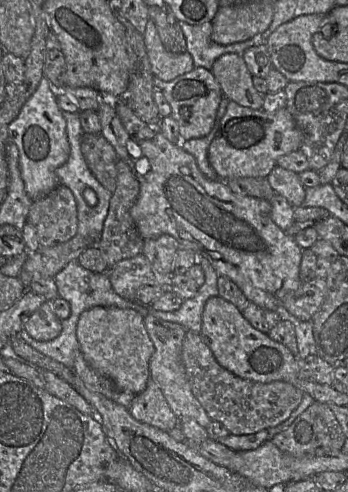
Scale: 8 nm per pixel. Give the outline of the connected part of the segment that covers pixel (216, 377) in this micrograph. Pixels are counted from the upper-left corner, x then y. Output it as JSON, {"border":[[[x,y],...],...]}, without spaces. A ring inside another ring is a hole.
{"border":[[[186,333],[181,357],[193,395],[208,417],[220,422],[233,435],[254,434],[275,427],[287,420],[302,401],[304,393],[290,383],[260,383],[232,374],[219,365],[199,333]]]}

